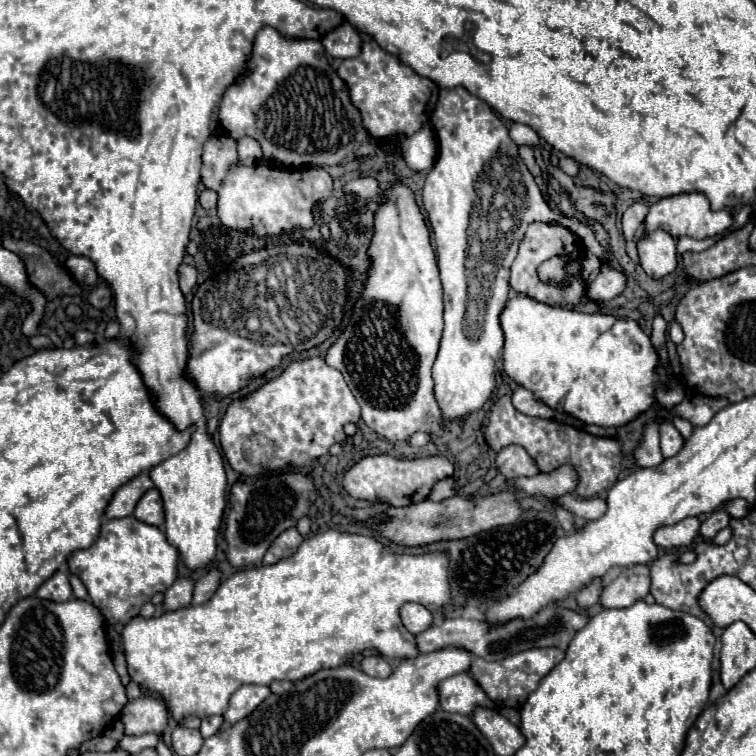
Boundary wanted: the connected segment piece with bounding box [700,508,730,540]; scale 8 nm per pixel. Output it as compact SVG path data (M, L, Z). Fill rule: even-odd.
M718 508L716 512L712 512L712 514L700 524L700 536L706 538L706 540L712 540L722 528L728 526L728 520L730 520L730 516L728 516L724 510Z

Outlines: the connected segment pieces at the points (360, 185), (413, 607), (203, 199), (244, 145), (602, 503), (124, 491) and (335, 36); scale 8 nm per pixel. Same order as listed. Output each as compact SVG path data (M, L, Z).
M359 177L356 180L350 180L346 186L344 186L344 192L352 192L356 196L362 196L362 198L370 198L370 196L378 196L380 194L380 188L378 188L378 182L373 177Z
M404 604L400 608L400 618L402 618L404 628L408 628L408 632L412 634L420 634L432 624L430 610L426 610L420 604Z
M202 190L200 192L200 196L198 196L198 202L200 202L200 206L204 208L204 210L214 210L216 208L216 194L212 192L212 190Z
M244 136L238 140L238 156L240 156L240 162L242 164L256 164L262 156L262 148L260 148L260 142L250 138L250 136Z
M564 496L560 502L564 508L574 512L582 520L598 520L608 508L606 500L602 500L602 498L588 498L588 500L578 498L576 500L574 496Z
M148 472L138 474L134 480L130 480L128 484L124 484L124 486L120 486L120 488L116 490L116 494L112 496L112 500L110 500L110 504L108 504L104 516L106 516L108 520L130 516L130 514L134 512L136 502L140 500L140 496L142 496L146 490L150 490L152 486L154 486L154 484L152 484Z
M344 22L326 34L322 44L332 58L354 58L360 54L362 40L360 34L348 22Z

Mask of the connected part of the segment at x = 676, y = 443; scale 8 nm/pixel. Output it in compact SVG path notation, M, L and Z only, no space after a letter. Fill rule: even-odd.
M662 422L660 424L660 448L662 454L666 458L676 456L676 452L680 452L680 448L684 446L684 438L680 436L680 432L676 432L676 428L670 422Z

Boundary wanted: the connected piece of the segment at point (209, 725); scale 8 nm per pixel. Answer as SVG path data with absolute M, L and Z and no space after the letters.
M223 716L210 717L209 719L205 718L204 720L202 720L199 729L202 737L208 738L211 735L216 734L219 731L223 721Z

